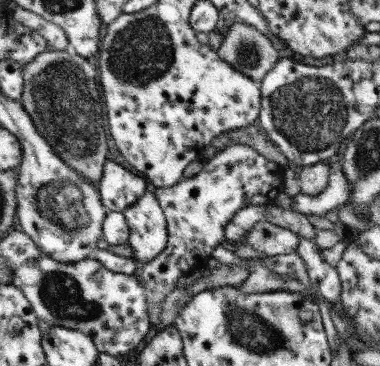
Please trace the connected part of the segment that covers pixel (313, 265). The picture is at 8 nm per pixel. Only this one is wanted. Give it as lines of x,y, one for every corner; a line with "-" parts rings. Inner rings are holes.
298,236
296,253
302,257
307,268
309,284
316,290
316,294
328,303
339,302
340,280
336,275
335,268
331,267
320,256
321,249
314,241
304,236

